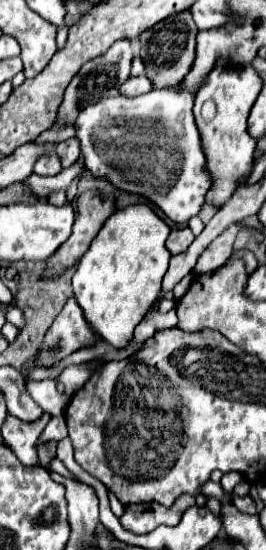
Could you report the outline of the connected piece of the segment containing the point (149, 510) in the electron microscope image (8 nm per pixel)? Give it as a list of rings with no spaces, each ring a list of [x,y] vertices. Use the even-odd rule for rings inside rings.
[[[183,494],[177,498],[177,502],[171,508],[165,508],[157,502],[145,504],[145,506],[127,506],[125,514],[119,518],[121,526],[133,534],[149,534],[157,526],[177,526],[181,520],[181,514],[195,504],[195,498],[189,494]]]

